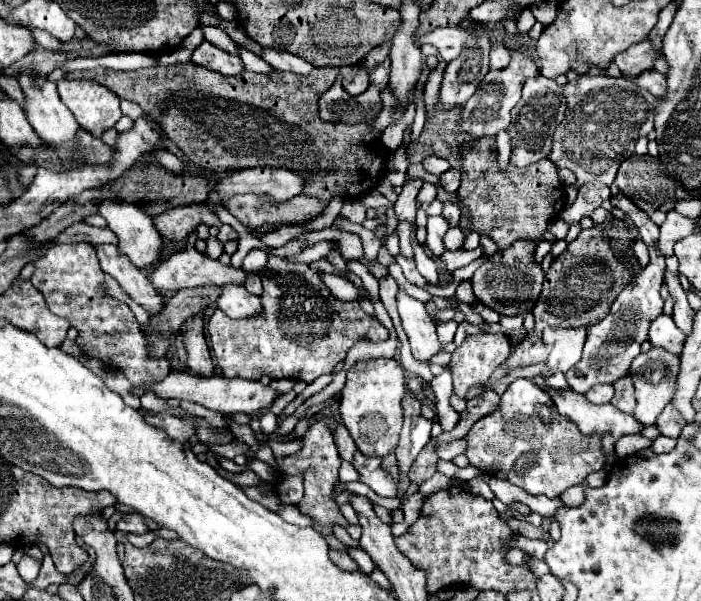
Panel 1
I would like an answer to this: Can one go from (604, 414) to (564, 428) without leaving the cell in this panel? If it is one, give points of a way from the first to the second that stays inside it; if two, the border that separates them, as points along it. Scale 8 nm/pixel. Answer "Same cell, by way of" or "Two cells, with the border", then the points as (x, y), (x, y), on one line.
Two cells, with the border (546, 394), (555, 404), (557, 411), (565, 417), (571, 418), (583, 433), (598, 433), (600, 435), (603, 451), (606, 456)

